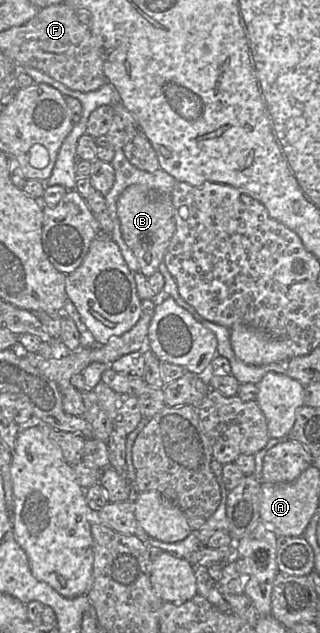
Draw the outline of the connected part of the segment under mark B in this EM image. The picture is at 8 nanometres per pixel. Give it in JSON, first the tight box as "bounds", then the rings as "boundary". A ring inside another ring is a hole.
{"bounds":[117,185,175,278],"boundary":[[[131,185],[118,198],[117,215],[123,239],[137,258],[140,272],[147,278],[150,277],[164,261],[165,253],[175,234],[171,194],[154,191],[143,185]]]}

